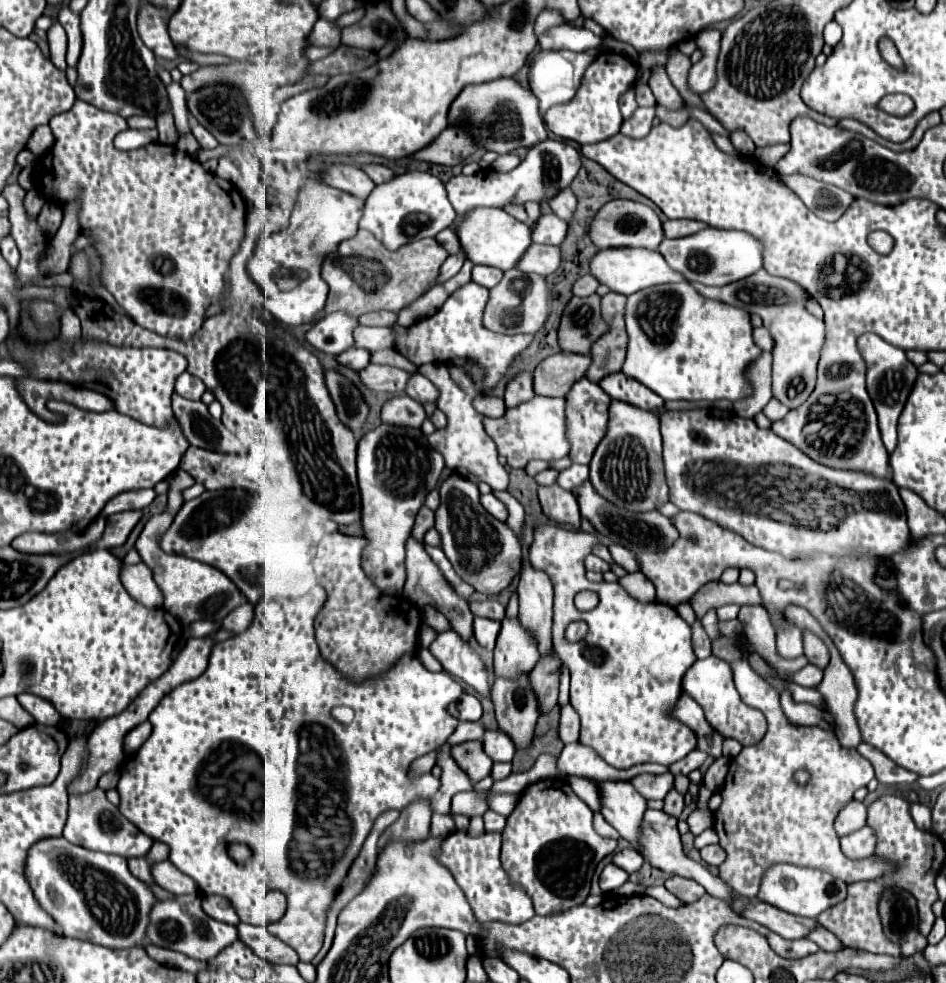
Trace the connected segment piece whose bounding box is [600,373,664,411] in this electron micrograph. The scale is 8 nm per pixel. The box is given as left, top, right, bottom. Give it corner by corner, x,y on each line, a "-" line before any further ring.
614,373
614,375
606,375
600,381
600,387
614,399
614,401
624,401
628,405
640,407
644,411
658,411
664,407
664,401
660,399
660,395
656,395
654,391
650,391
648,387
644,387
642,383
622,375
622,373

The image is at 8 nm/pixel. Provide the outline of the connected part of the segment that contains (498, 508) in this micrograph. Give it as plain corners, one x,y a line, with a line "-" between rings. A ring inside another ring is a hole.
492,493
480,495
480,503
482,503
482,507
484,507
492,517
496,517
498,521
506,521
506,519
508,519
508,509
506,509
506,505
504,505
500,499
496,499

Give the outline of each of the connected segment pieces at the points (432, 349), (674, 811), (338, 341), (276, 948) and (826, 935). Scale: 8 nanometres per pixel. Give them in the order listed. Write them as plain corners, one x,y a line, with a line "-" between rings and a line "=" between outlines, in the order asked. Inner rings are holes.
470,281
464,287
460,287
436,315
422,319
408,329
394,325
396,351
402,353
406,359
410,359
418,367
424,363
444,363
444,361
452,361
452,359
470,361
484,369
482,387
484,387
484,391
492,391
504,379
504,375
512,367
514,359
524,349
528,349
534,335
500,335
500,333
488,331
482,323
488,295
490,293
486,287
480,287
478,283
=
672,789
672,791
666,795
666,799
664,799
664,811
666,811
668,815
678,817
678,815
682,813
682,809
684,809
684,795
682,795
680,791
=
336,311
320,319
308,333
306,339
318,351
340,355
354,347
354,329
358,327
358,317
348,311
=
240,923
238,925
238,937
244,941
248,947
252,947
260,957
272,963
286,963
286,965
298,965
300,957
292,947
282,943
280,939
272,937
266,927
256,927
250,923
=
816,927
810,935
808,935
808,939
812,939
822,951
840,951
844,945
840,943
840,939
836,937
836,935
832,935
828,929
824,929
824,927

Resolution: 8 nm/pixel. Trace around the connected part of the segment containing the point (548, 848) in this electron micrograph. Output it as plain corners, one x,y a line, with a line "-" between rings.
545,779
526,787
514,811
508,815
506,827
502,831
502,867
508,877
524,887
524,891
532,897
534,909
538,915
562,913
574,905
582,905
590,893
590,881
596,865
610,853
616,851
616,839
600,837
594,831
594,813
592,809
570,789
567,782
558,779

